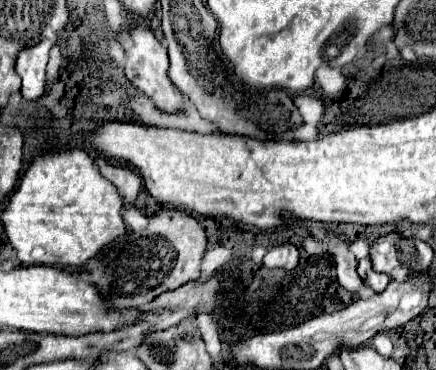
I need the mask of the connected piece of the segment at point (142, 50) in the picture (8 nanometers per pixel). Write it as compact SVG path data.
M147 24L133 26L129 30L129 36L131 36L131 44L125 50L125 56L127 56L125 76L129 78L129 82L133 86L137 86L139 90L143 90L159 108L163 108L167 112L181 112L183 110L183 96L175 90L171 80L167 78L167 70L169 70L167 48L161 46L161 42L153 36L153 32L149 30Z

